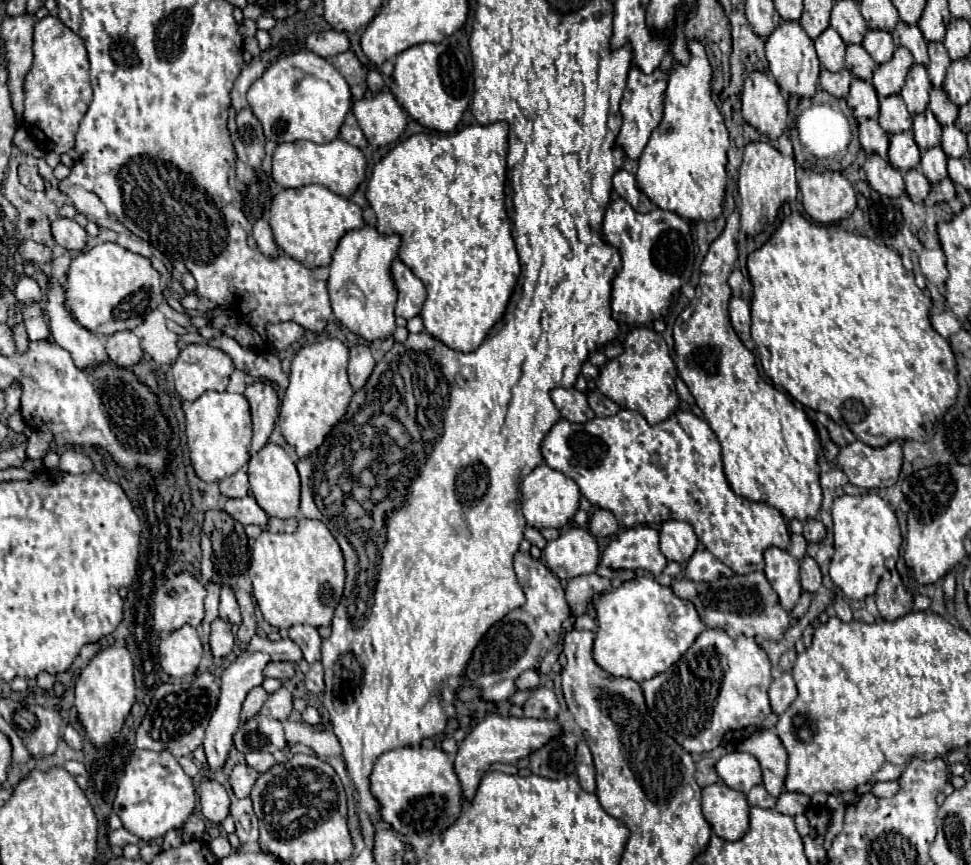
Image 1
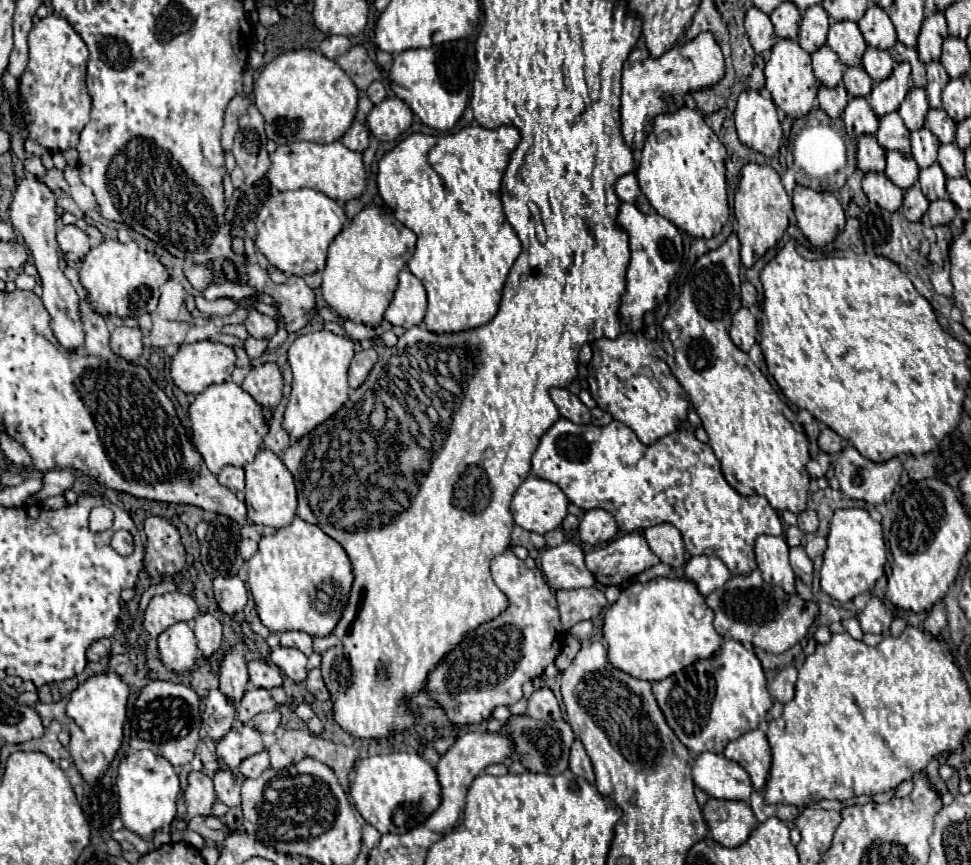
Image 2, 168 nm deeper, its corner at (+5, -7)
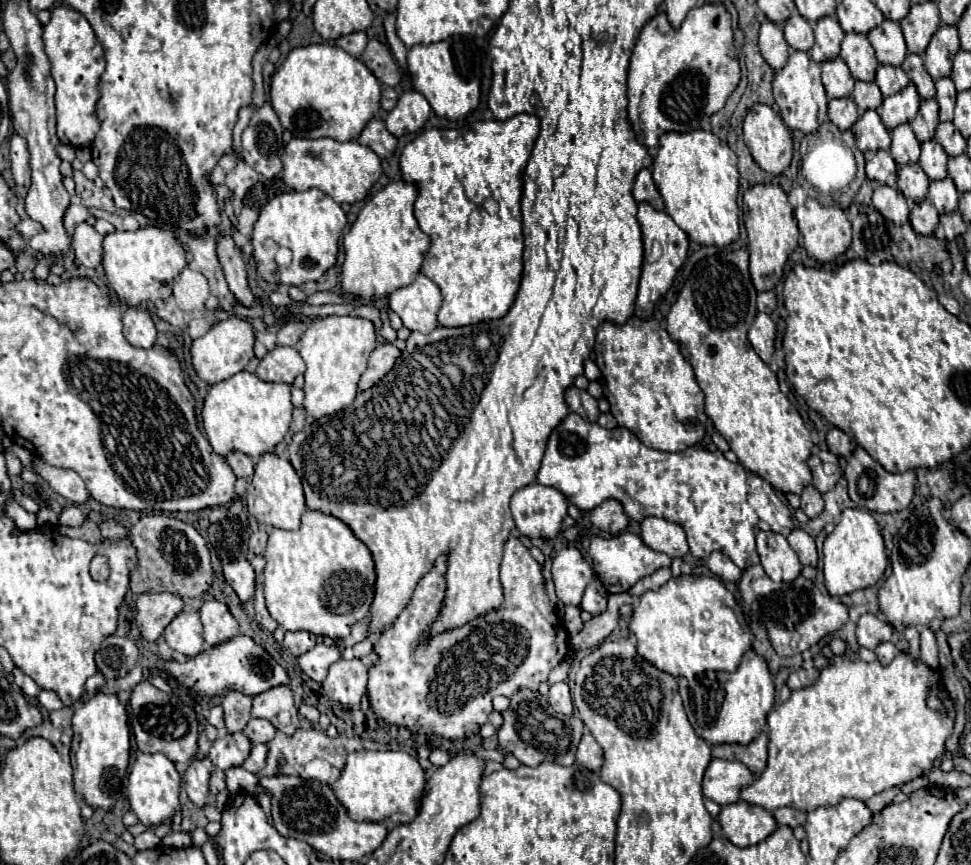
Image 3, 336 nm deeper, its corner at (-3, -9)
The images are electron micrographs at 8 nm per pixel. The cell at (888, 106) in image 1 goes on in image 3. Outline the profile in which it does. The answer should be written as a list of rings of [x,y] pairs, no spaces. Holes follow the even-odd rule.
[[[903,123],[897,129],[893,129],[891,131],[891,139],[893,139],[893,143],[891,143],[889,153],[893,155],[893,159],[897,161],[897,165],[917,163],[921,145],[919,145],[913,129],[909,127],[909,123]]]

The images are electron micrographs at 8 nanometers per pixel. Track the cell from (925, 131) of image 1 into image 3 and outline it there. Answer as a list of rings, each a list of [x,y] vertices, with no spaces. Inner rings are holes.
[[[935,139],[921,145],[919,165],[923,167],[923,171],[931,181],[939,181],[947,177],[947,161],[949,161],[947,153],[941,149],[941,145]]]

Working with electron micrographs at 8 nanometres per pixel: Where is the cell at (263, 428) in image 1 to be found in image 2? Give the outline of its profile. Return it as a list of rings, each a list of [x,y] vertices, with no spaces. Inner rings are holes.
[[[265,363],[261,367],[253,367],[241,387],[261,403],[263,409],[275,409],[281,401],[283,377],[277,365]]]

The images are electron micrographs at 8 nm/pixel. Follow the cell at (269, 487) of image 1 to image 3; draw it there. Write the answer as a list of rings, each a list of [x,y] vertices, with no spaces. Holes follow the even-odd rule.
[[[265,453],[255,463],[255,475],[251,489],[247,493],[247,509],[259,523],[279,527],[279,529],[299,529],[301,515],[305,513],[305,495],[301,479],[297,477],[293,465],[273,453]]]

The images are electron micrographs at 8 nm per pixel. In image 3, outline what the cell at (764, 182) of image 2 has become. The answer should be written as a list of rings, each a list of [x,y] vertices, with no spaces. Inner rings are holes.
[[[755,185],[743,195],[743,219],[747,229],[747,251],[751,257],[753,285],[759,293],[771,291],[781,281],[783,267],[799,243],[793,209],[779,185]]]

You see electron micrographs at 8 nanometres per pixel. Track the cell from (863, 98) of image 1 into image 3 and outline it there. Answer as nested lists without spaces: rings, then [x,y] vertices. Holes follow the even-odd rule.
[[[865,111],[861,119],[853,125],[853,135],[859,151],[879,151],[879,149],[889,149],[891,145],[891,135],[881,123],[877,111]]]

